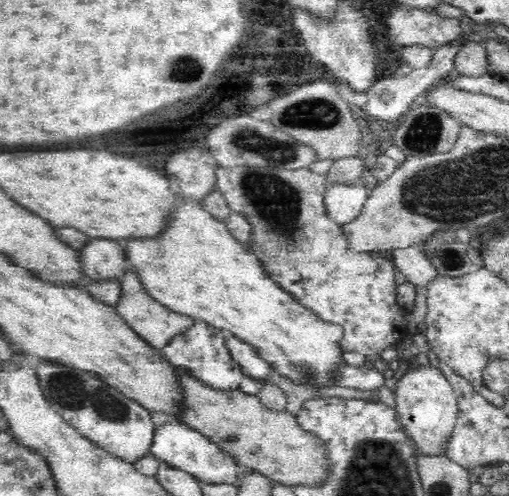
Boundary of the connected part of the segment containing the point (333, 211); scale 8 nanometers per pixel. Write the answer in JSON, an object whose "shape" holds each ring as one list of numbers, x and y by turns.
{"shape":[[356,184,327,185,324,204,326,215,335,224,347,224,361,212,365,199,369,196,367,186]]}

